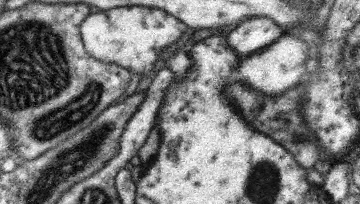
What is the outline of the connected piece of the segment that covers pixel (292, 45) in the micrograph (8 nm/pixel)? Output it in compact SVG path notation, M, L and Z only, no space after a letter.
M282 34L276 41L266 45L264 49L242 58L235 67L234 81L247 85L254 91L264 95L278 95L290 87L294 87L305 75L304 59L308 58L308 47L302 40L289 34Z

